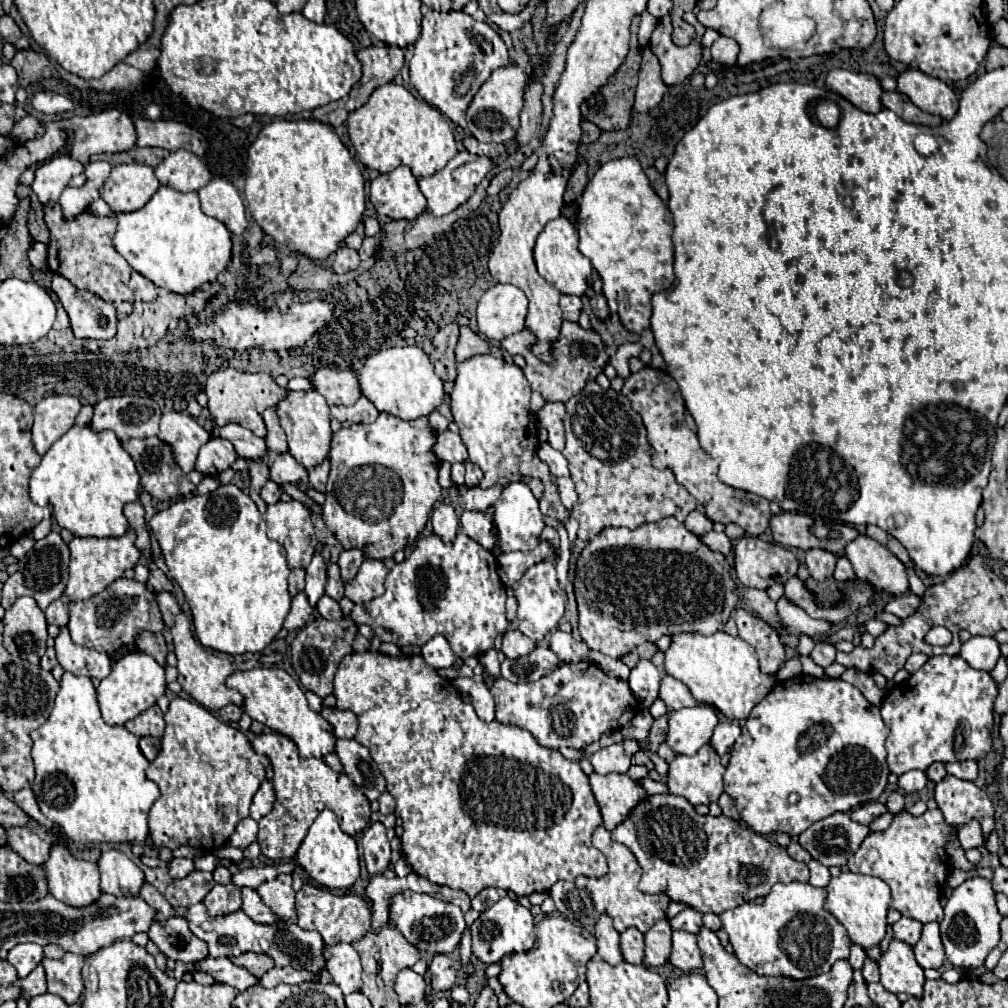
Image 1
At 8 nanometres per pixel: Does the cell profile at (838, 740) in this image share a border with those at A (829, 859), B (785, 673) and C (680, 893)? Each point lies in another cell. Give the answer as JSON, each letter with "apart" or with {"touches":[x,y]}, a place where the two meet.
{"A":{"touches":[821,819]},"B":{"touches":[790,678]},"C":{"touches":[752,828]}}

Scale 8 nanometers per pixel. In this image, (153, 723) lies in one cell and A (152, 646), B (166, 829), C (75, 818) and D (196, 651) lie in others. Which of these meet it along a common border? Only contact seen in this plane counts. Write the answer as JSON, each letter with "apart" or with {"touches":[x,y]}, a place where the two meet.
{"A":"apart","B":{"touches":[164,726]},"C":{"touches":[130,731]},"D":"apart"}

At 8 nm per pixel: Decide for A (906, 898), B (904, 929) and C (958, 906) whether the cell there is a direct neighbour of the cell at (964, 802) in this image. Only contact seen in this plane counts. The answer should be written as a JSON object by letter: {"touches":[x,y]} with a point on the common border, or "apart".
{"A":{"touches":[944,818]},"B":"apart","C":"apart"}

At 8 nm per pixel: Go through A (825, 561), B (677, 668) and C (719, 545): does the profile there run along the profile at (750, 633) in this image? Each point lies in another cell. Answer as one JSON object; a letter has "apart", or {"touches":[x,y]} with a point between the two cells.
{"A":"apart","B":{"touches":[756,655]},"C":"apart"}

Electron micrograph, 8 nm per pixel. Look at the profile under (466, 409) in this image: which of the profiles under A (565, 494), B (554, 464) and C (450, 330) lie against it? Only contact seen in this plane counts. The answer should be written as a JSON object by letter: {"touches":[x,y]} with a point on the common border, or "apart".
{"A":{"touches":[559,495]},"B":{"touches":[543,461]},"C":{"touches":[456,371]}}

